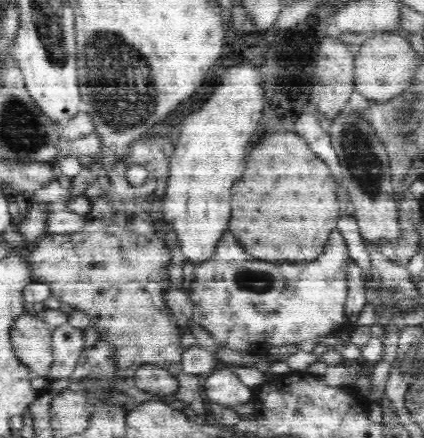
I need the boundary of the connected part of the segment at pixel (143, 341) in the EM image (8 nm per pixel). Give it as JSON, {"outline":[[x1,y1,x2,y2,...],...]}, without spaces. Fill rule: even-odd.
{"outline":[[153,138,135,143,133,151,131,156,120,160,118,166,106,174,111,182,110,189,102,197,90,199,90,211,86,215,91,224,87,224,87,228,65,235,43,234,33,243,30,260,33,260,34,280,48,282,53,297,86,311,91,326,98,328,100,335,109,336,122,350,119,361,122,362,126,382,117,407,127,405,136,409,148,402,163,401,169,405,181,400,197,413,199,420,205,421,207,413,201,398,204,389,202,377,182,370,180,325,163,300,166,265,171,262,171,256,154,234,151,224,153,220,163,220,161,206,140,203,147,196,159,200,167,182,174,145,163,138],[134,164,145,167,148,172,140,186,131,185,125,177,127,168],[145,366,169,372,177,380,177,390,171,395,157,396,138,388,135,380,137,372]]}

